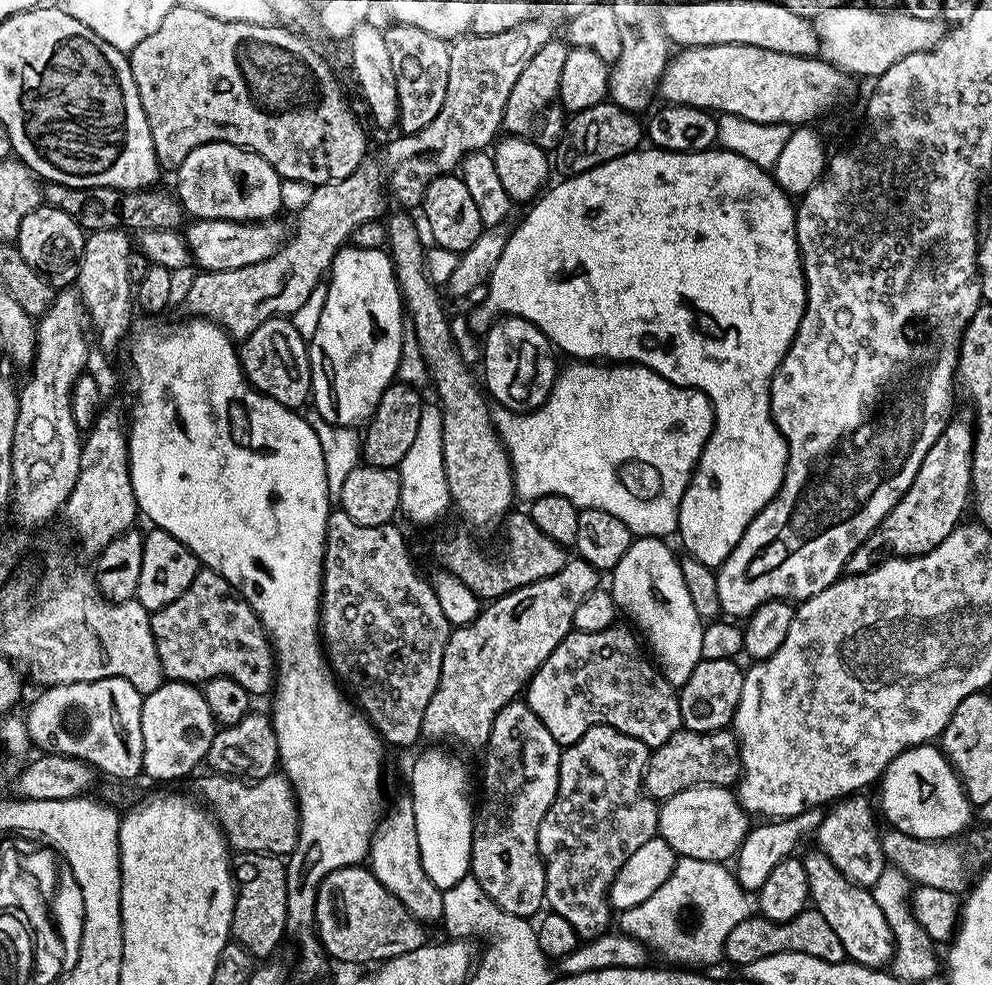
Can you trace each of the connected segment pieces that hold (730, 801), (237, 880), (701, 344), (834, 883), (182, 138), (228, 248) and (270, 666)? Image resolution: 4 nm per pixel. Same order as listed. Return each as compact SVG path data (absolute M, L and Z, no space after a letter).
M699 784L693 788L674 794L669 800L659 805L660 826L659 835L676 851L677 857L698 858L699 860L714 860L728 862L739 852L750 827L749 813L741 806L737 793L718 784Z
M237 852L231 857L236 901L232 915L231 939L240 944L257 961L275 957L280 939L284 940L290 923L288 904L288 869L279 856L265 852Z
M644 146L602 166L594 166L594 170L586 170L561 181L561 184L553 183L527 209L529 212L525 214L524 221L516 229L511 229L506 250L502 250L502 258L498 258L498 266L494 266L486 285L486 292L492 295L492 308L503 308L506 314L531 320L547 334L561 353L564 351L566 355L572 356L568 358L580 362L644 364L680 388L697 388L708 395L712 404L714 431L702 450L700 461L696 463L696 471L692 473L686 494L682 496L678 537L691 559L713 570L719 569L734 546L738 546L746 526L750 526L755 516L776 497L788 468L788 441L772 421L770 390L774 374L798 334L808 301L804 265L800 262L800 247L796 237L796 208L788 193L776 184L776 177L771 171L759 168L738 154L723 150L667 152L661 148Z
M813 850L803 853L802 859L808 879L808 899L811 907L818 914L822 914L822 918L826 918L826 922L834 929L834 934L838 934L838 942L842 942L845 957L849 961L875 969L891 965L896 944L891 926L871 891L846 879L836 869L834 862L830 862L825 852Z
M177 3L175 8L162 18L162 26L150 34L150 38L142 38L138 46L134 46L127 53L128 65L134 74L134 86L138 86L138 98L142 98L142 110L146 114L146 122L150 126L150 134L154 142L154 154L156 163L164 170L175 170L182 166L186 154L203 144L233 144L239 148L247 148L250 152L256 152L268 163L277 174L285 180L301 180L313 186L329 184L331 180L341 180L354 170L358 170L365 163L368 152L368 136L360 125L358 117L352 113L332 68L303 40L303 35L289 30L283 26L270 24L251 24L250 22L212 22L210 14L202 14L202 10L190 10L186 6Z
M269 218L259 222L245 222L242 220L198 220L193 219L183 229L182 235L188 243L188 250L197 269L206 272L217 272L218 270L238 270L242 266L254 266L254 262L266 262L277 250L284 245L286 239L286 228L279 224L279 219Z
M201 567L194 582L170 606L162 606L151 613L154 646L158 646L158 658L168 680L181 680L183 684L203 685L210 678L225 676L234 678L238 686L248 691L249 697L267 697L273 691L276 678L276 658L268 631L262 626L258 614L241 596L233 592L230 582L222 578L213 568Z

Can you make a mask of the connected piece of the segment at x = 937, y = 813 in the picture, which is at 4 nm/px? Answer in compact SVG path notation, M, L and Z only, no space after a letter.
M931 743L919 744L917 748L905 748L901 756L891 760L879 781L879 788L878 808L883 819L885 816L891 827L920 840L959 837L968 819L972 820L974 816L973 805L969 804L956 772L948 765L948 759L939 747Z

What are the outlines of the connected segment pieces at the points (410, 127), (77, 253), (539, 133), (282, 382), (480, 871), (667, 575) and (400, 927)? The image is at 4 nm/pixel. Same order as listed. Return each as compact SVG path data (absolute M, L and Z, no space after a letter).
M393 23L391 27L385 27L383 33L386 50L394 66L394 82L398 82L398 128L401 133L407 134L422 130L422 126L434 122L434 118L438 118L438 110L442 110L442 102L446 102L446 82L450 78L450 44L434 34L426 34L426 30L418 30L418 26Z
M41 206L26 214L26 218L22 218L22 226L14 243L22 258L26 258L26 262L30 262L30 266L34 266L36 272L45 276L53 288L63 290L75 285L82 266L85 239L85 230L80 228L70 214L60 209Z
M545 39L540 49L524 63L518 82L514 82L514 90L510 90L510 98L506 98L502 125L507 135L521 136L545 150L555 149L566 123L564 105L560 102L560 87L569 45L560 40Z
M275 316L262 322L254 334L239 341L238 351L240 369L248 383L264 396L293 410L303 409L303 404L309 403L312 395L312 367L308 357L308 340L298 334L291 319Z
M527 702L508 704L494 718L483 753L484 801L478 804L472 826L470 874L498 907L515 916L535 917L546 904L538 826L556 797L561 751L562 745Z
M660 538L633 539L630 550L622 554L622 562L618 562L618 566L610 573L612 579L610 591L612 597L616 599L617 609L622 610L623 615L625 612L640 627L639 635L643 637L646 644L648 639L649 649L652 647L656 651L655 659L663 665L664 676L671 682L673 688L679 690L686 682L686 678L690 678L690 670L694 670L694 666L701 659L704 624L690 602L690 593L687 592L686 582L682 578L680 560L664 544L667 543Z
M353 866L334 870L321 882L314 897L315 933L329 957L344 964L376 966L407 952L418 950L426 942L425 925L414 919L410 910L378 882L371 867Z

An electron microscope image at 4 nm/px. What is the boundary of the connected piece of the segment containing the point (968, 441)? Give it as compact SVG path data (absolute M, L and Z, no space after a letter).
M953 419L942 430L942 434L926 450L926 458L922 458L922 466L914 478L914 482L906 490L906 494L900 497L900 501L892 507L890 514L886 514L884 521L868 535L854 550L854 554L848 559L847 571L855 574L869 572L871 568L881 563L882 557L895 558L897 556L921 556L930 550L934 550L946 537L961 523L964 507L970 504L970 489L972 486L972 445L974 443L973 425L968 425L964 420Z

